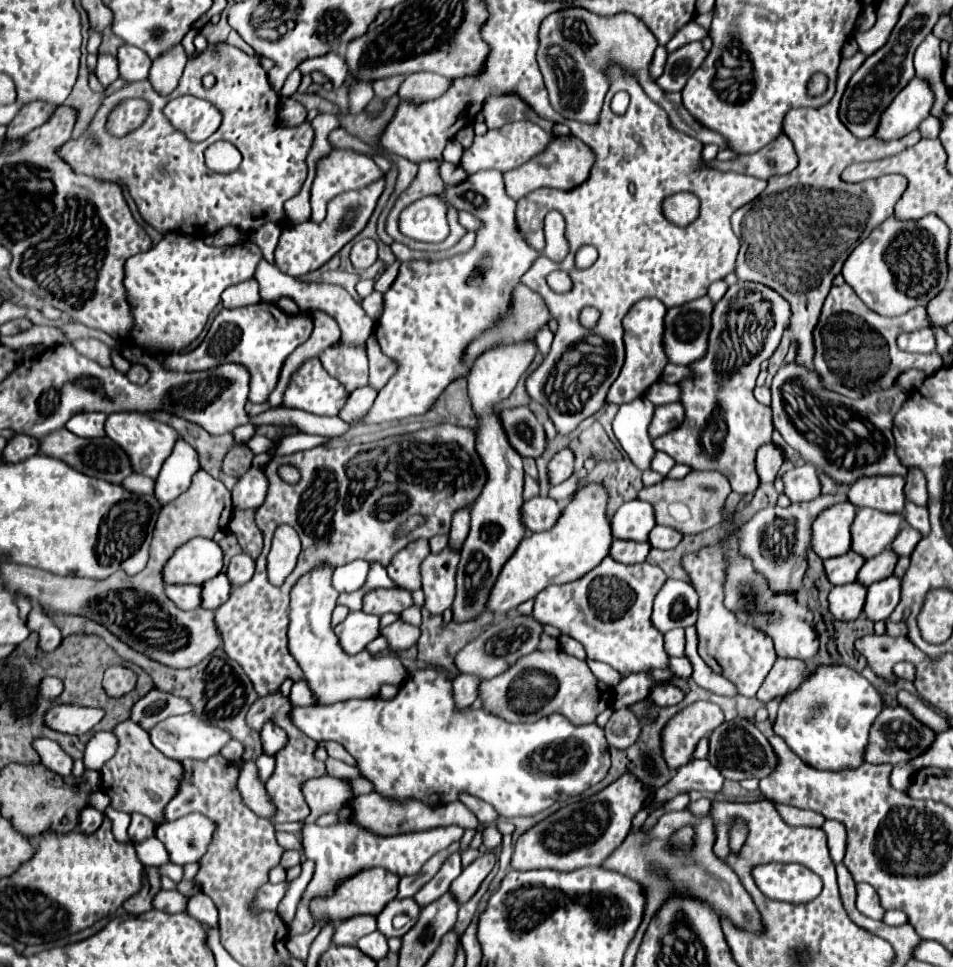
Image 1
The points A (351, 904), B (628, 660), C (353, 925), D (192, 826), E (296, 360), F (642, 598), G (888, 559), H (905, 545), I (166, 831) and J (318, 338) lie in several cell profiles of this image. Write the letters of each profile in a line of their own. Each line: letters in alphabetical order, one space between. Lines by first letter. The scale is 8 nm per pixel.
A
B F
C
D I
E J
G
H

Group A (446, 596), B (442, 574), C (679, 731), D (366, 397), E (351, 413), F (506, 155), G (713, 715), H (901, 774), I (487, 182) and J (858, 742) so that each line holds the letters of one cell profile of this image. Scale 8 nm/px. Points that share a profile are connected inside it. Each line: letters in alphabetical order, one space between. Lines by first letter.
A B
C G
D E
F
H
I
J

